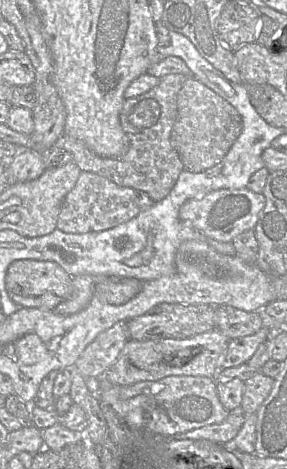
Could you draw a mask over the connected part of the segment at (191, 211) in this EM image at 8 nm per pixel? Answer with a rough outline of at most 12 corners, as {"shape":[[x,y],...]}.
{"shape":[[248,188],[186,201],[179,218],[207,240],[254,230],[265,203]]}

